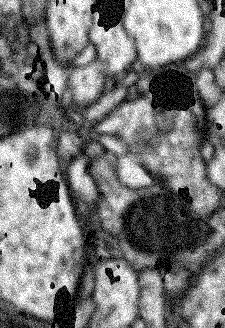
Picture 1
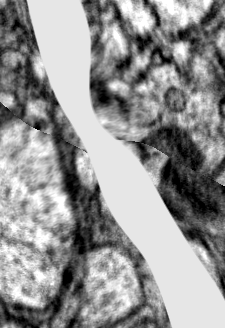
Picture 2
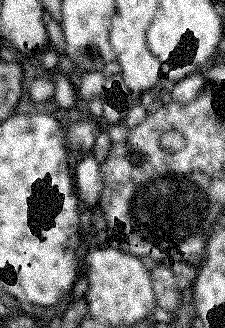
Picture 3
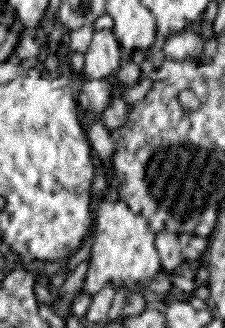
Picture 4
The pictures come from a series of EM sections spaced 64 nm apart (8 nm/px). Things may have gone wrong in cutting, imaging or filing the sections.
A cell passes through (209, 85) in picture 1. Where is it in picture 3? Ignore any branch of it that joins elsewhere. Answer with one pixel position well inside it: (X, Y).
(223, 74)

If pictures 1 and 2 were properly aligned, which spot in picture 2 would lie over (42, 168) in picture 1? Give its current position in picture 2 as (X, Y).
(28, 158)

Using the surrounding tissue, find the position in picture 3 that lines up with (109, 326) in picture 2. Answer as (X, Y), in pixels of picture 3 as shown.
(122, 327)

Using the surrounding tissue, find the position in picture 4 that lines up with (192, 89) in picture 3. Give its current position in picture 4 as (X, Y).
(181, 45)

